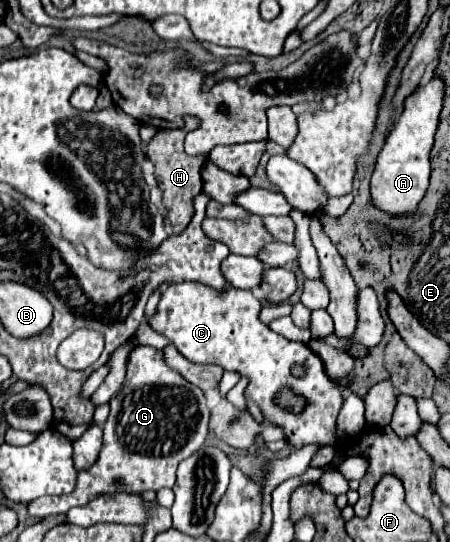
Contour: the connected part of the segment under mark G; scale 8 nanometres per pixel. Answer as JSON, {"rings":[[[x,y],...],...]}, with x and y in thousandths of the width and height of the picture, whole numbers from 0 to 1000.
{"rings":[[[300,637],[282,662],[282,692],[273,703],[273,714],[251,729],[242,740],[247,762],[229,788],[229,825],[216,843],[216,851],[189,865],[171,869],[171,895],[162,910],[149,913],[113,913],[113,917],[87,917],[78,924],[60,928],[60,943],[69,954],[96,961],[118,950],[149,946],[149,939],[167,932],[189,932],[202,921],[229,913],[229,910],[313,910],[327,902],[353,906],[362,899],[389,895],[389,869],[393,858],[424,843],[438,828],[447,828],[456,806],[460,806],[460,780],[464,780],[464,755],[456,747],[451,721],[420,707],[411,696],[402,696],[393,685],[376,681],[362,666],[362,651],[344,640]]]}

